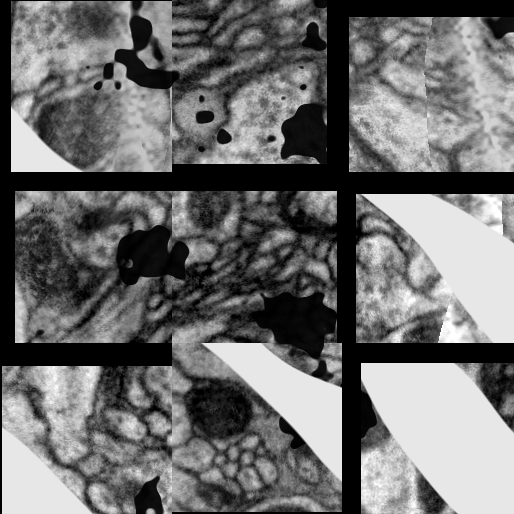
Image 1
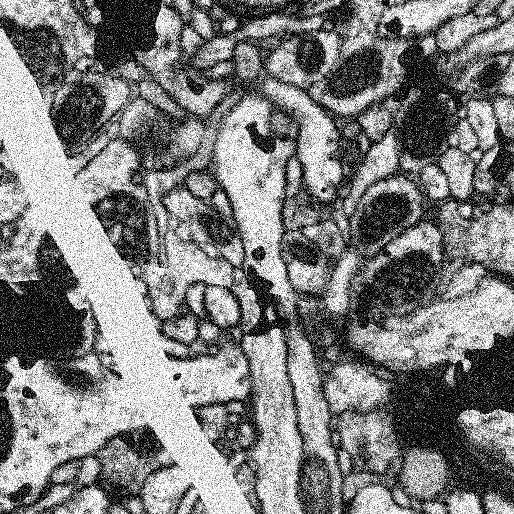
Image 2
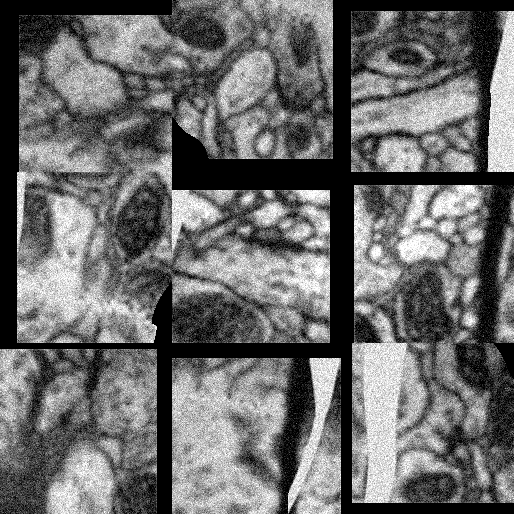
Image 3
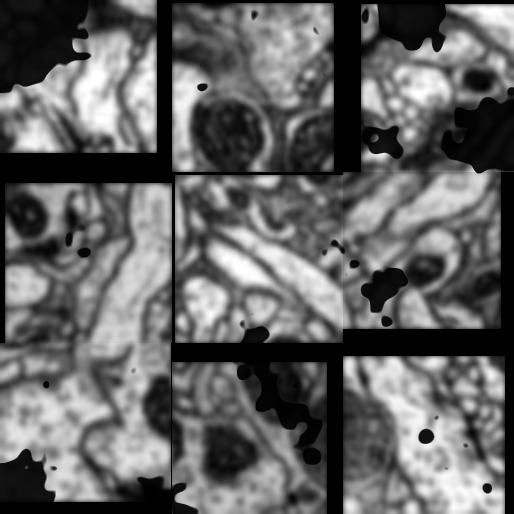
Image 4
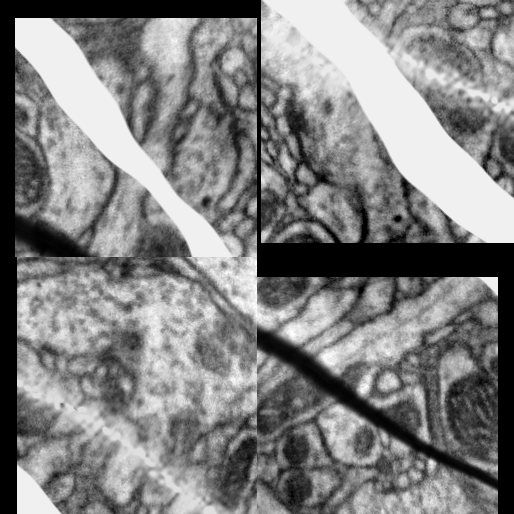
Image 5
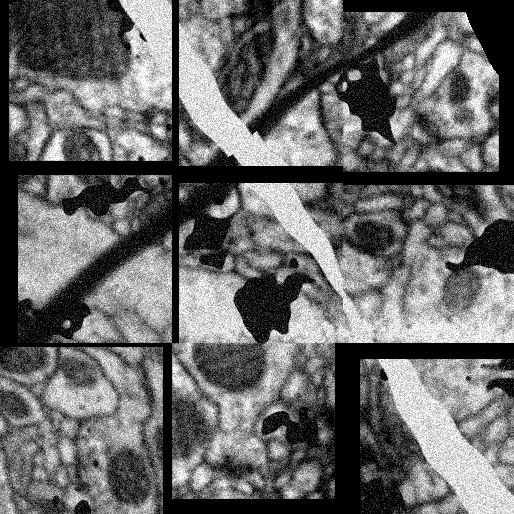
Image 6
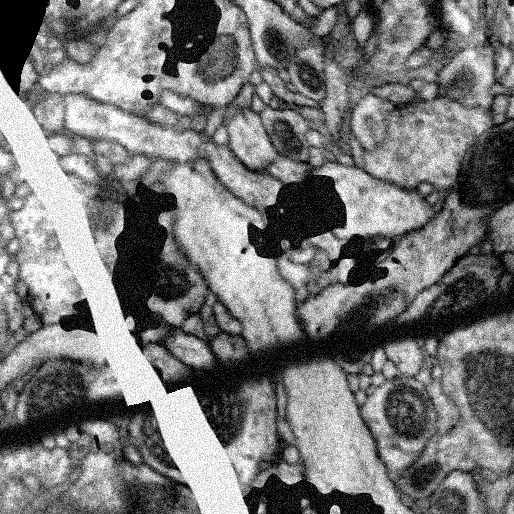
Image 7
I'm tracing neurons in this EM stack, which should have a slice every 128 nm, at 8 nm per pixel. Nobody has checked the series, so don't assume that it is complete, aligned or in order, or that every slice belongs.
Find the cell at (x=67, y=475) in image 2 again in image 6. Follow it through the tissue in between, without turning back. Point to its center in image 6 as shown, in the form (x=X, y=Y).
(x=458, y=235)

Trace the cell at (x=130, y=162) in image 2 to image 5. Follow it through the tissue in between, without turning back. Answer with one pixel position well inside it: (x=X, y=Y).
(x=154, y=321)

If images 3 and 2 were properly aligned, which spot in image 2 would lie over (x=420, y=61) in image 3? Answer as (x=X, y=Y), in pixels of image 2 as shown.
(x=310, y=254)

